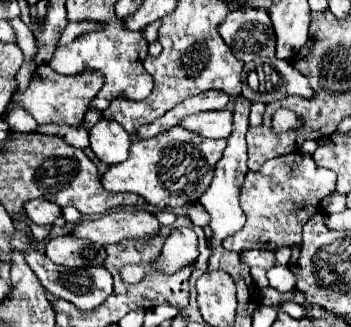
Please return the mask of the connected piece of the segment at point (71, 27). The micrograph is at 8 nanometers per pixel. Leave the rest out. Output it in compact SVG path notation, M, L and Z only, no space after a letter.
M69 23L69 25L65 27L65 33L61 35L61 45L59 45L59 47L63 47L63 45L71 43L71 41L73 41L73 39L77 39L83 31L87 31L85 23L83 23L83 25L79 25L79 23Z

